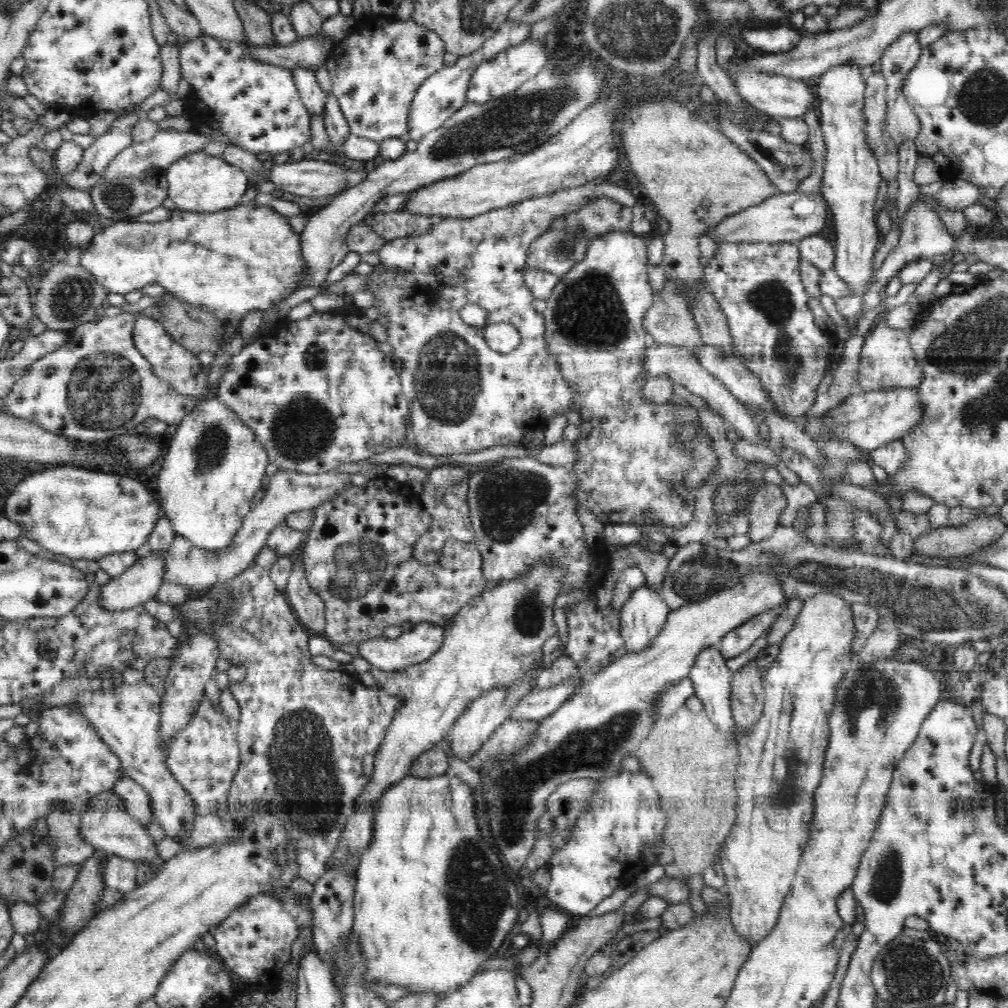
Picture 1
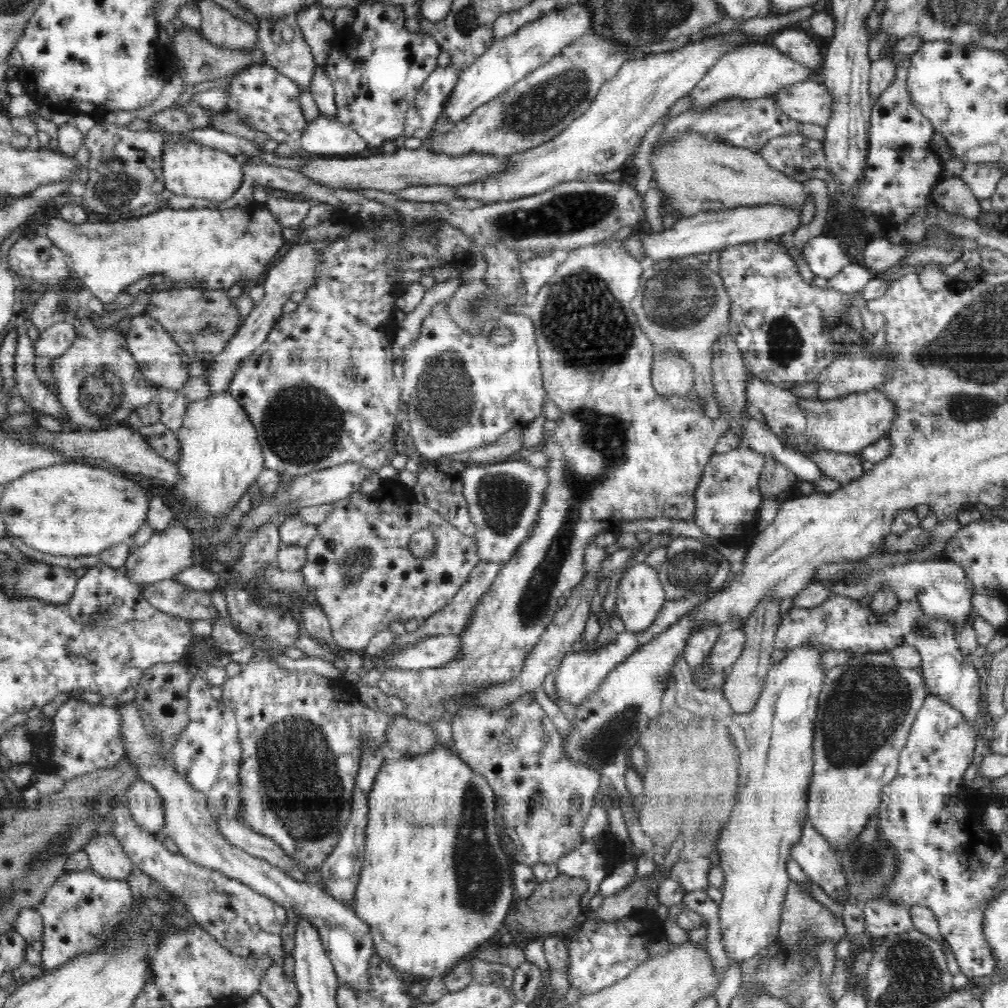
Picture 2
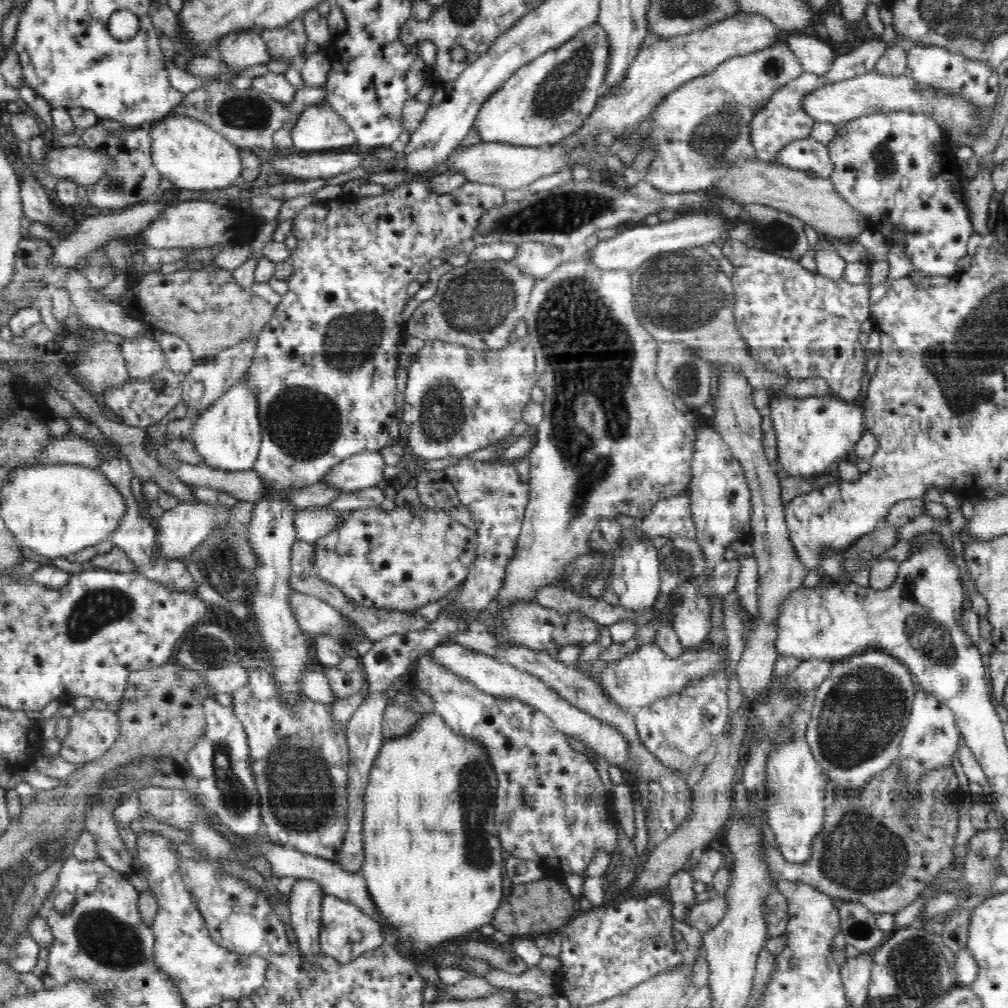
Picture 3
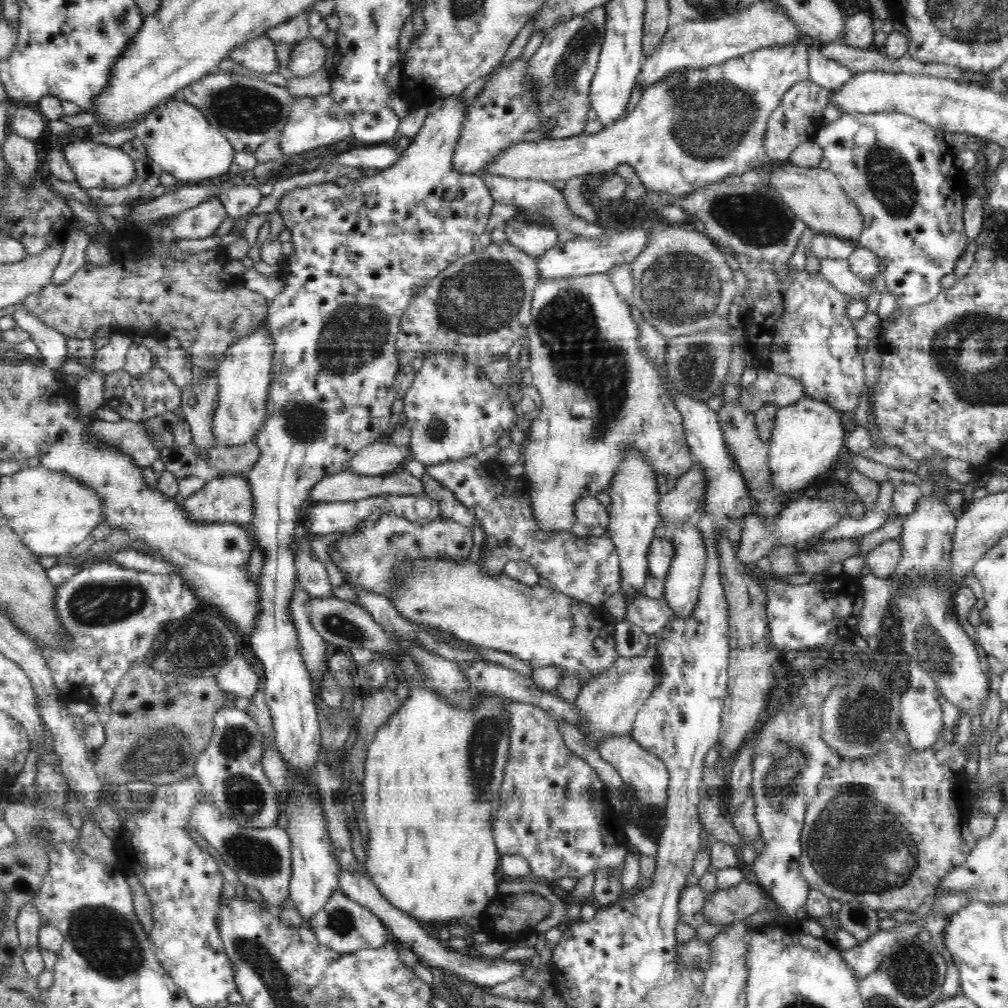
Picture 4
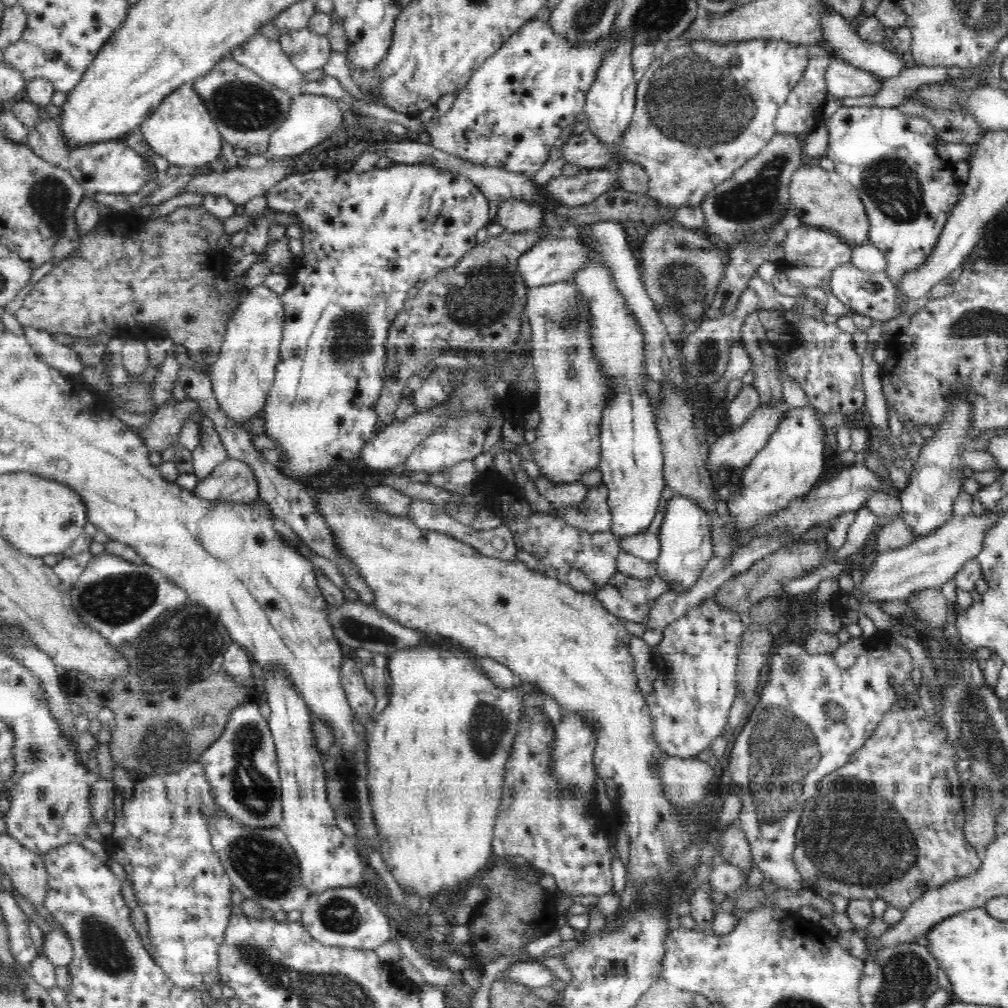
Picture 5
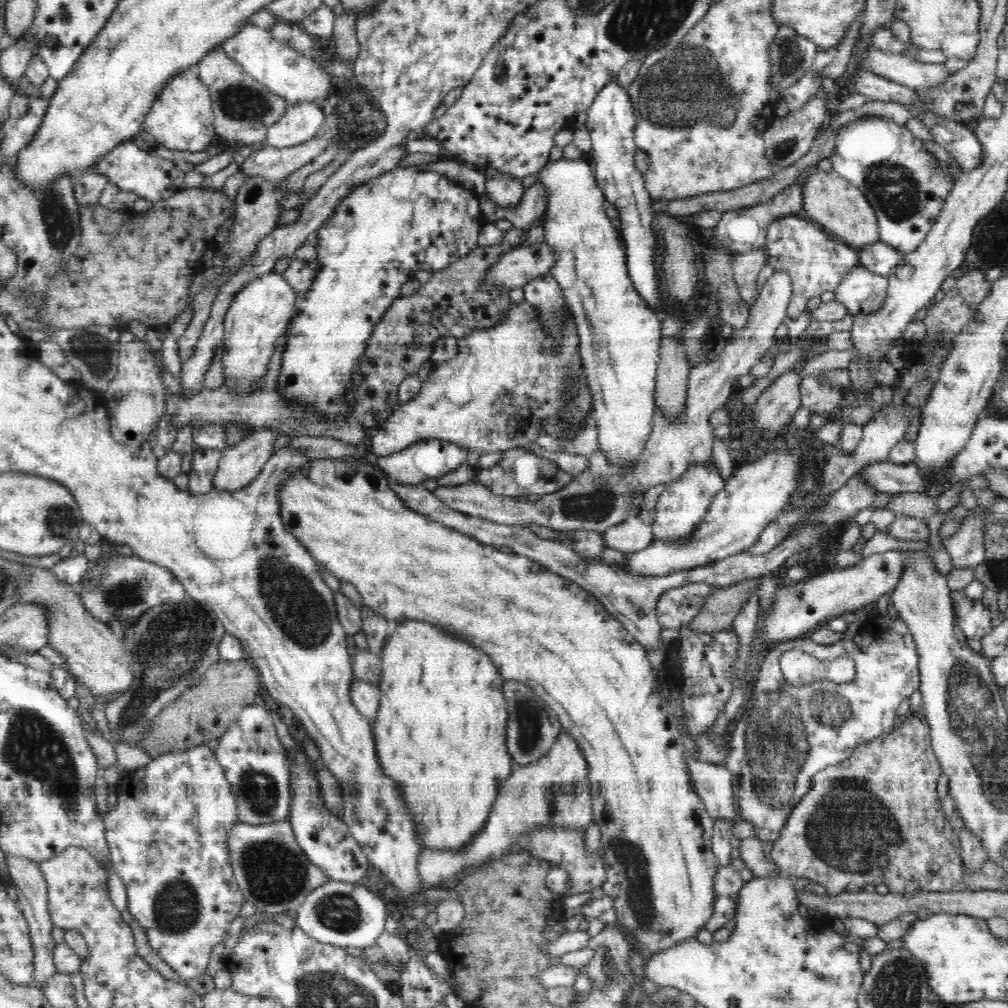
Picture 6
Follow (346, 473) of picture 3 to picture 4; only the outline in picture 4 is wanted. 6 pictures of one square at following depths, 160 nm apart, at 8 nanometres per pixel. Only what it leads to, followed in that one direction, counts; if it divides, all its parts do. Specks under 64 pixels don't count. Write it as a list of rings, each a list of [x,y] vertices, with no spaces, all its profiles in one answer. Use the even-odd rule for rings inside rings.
[[[386,438],[358,451],[348,462],[348,469],[366,477],[386,476],[402,465],[406,456],[408,445],[394,445]]]

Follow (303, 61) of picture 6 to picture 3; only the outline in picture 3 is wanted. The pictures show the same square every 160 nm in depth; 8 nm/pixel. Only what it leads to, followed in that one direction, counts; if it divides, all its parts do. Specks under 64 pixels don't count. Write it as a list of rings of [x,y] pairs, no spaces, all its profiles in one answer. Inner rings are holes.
[[[256,31],[234,32],[225,35],[215,50],[233,71],[268,65],[273,61],[261,34]]]

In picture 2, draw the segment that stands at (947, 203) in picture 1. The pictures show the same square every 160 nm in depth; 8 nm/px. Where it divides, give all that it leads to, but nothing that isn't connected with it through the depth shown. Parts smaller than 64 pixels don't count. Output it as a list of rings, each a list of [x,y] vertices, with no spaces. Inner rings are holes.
[[[965,164],[959,178],[962,178],[974,196],[981,200],[991,196],[1004,174],[1005,168],[997,164]]]

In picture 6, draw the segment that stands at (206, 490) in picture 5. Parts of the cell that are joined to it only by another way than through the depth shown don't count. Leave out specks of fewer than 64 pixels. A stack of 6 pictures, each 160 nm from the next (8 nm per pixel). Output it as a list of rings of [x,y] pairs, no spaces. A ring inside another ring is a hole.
[[[270,427],[252,428],[246,438],[226,447],[214,474],[213,485],[220,491],[240,490],[260,474],[272,454],[278,433]]]

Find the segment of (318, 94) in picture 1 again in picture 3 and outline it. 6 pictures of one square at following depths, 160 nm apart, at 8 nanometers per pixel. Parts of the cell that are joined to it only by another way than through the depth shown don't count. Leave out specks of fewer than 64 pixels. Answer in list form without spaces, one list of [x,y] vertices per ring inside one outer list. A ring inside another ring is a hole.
[[[296,18],[285,27],[264,29],[259,32],[273,60],[289,61],[297,66],[307,58],[307,35],[302,18]]]

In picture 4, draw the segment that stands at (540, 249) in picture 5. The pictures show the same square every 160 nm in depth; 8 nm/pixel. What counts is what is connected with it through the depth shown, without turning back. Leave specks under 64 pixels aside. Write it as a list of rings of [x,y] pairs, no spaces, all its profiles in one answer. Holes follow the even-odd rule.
[[[642,228],[612,232],[608,238],[584,238],[576,237],[566,242],[558,241],[552,248],[535,259],[539,280],[550,278],[574,278],[577,276],[605,273],[614,265],[630,263],[641,253],[649,241],[648,232]]]

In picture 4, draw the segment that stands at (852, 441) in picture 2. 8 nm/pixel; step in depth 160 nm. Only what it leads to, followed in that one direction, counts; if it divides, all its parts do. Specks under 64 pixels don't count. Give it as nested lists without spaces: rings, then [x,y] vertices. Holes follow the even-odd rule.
[[[802,398],[788,406],[779,407],[774,420],[771,439],[768,442],[768,466],[772,471],[771,485],[782,494],[804,491],[808,486],[824,477],[831,466],[837,463],[838,452],[844,444],[842,413],[834,410],[827,402],[816,398]]]

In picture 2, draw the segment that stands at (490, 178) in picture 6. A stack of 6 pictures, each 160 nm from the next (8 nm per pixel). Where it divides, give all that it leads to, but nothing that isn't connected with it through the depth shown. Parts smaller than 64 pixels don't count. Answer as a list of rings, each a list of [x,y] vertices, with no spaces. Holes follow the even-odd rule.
[[[552,253],[534,255],[530,260],[520,263],[519,269],[523,278],[523,288],[529,295],[535,295],[540,287],[550,280],[558,268],[558,262]]]

